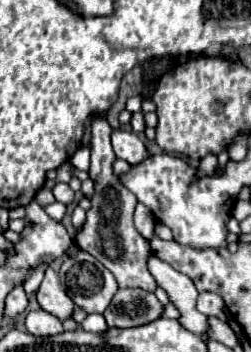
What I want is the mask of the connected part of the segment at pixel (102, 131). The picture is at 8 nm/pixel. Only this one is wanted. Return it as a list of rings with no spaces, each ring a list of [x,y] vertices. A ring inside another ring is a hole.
[[[95,118],[91,132],[89,176],[95,182],[95,196],[91,198],[91,210],[87,210],[87,222],[75,236],[75,244],[81,250],[93,254],[115,276],[119,288],[143,288],[153,292],[157,288],[157,282],[147,270],[147,260],[153,252],[149,240],[145,240],[133,226],[133,210],[137,206],[137,198],[121,184],[119,176],[113,172],[113,162],[117,156],[111,146],[111,126],[103,118]]]

